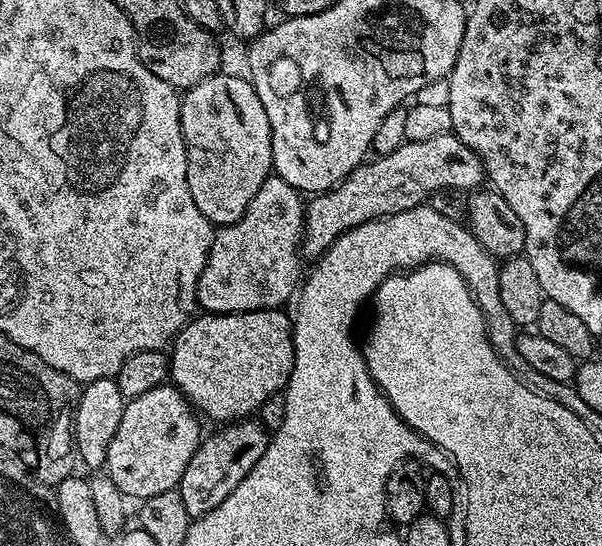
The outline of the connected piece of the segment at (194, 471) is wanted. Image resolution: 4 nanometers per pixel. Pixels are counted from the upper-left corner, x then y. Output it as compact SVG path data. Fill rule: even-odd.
M248 417L226 424L222 429L215 429L208 439L206 436L200 442L193 457L189 457L189 465L185 465L185 473L181 473L177 488L181 493L181 501L185 501L185 513L189 513L192 521L217 509L217 505L221 505L221 501L225 501L225 497L229 497L229 493L233 493L233 489L245 481L249 469L261 461L261 453L265 453L268 438L268 429Z

